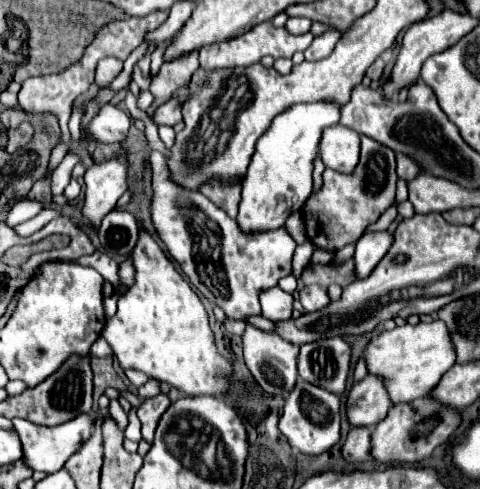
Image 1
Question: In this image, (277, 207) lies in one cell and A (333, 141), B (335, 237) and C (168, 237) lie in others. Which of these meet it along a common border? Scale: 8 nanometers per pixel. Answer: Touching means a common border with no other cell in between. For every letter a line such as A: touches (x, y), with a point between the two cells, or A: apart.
A: touches (321, 136)
B: touches (304, 201)
C: touches (254, 234)

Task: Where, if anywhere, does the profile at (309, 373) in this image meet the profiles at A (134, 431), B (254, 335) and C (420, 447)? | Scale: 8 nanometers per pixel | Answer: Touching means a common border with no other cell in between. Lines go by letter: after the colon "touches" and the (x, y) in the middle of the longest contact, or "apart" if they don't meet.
A: apart
B: touches (296, 362)
C: apart

